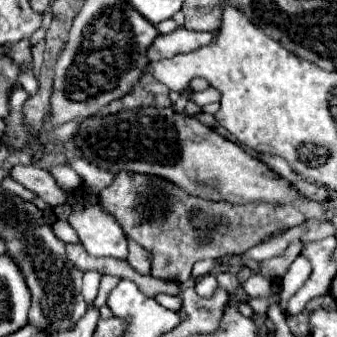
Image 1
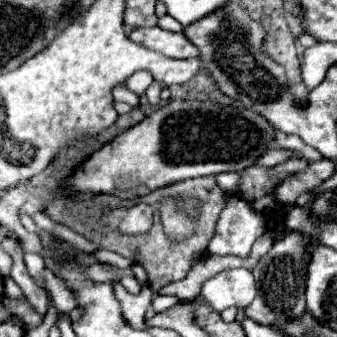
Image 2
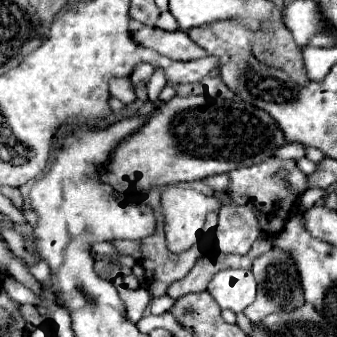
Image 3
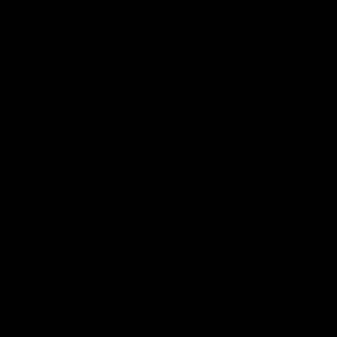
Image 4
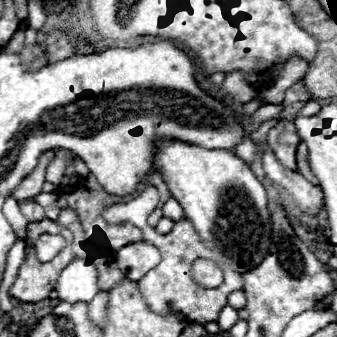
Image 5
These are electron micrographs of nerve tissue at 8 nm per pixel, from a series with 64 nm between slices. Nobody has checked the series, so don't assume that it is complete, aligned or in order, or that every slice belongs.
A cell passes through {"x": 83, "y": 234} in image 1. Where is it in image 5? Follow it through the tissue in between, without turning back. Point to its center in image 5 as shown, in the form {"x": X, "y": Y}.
{"x": 135, "y": 261}

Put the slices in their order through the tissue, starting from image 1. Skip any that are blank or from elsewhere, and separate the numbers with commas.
1, 2, 3, 5

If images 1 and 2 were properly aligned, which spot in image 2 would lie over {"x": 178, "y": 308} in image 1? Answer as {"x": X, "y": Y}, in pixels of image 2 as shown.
{"x": 158, "y": 308}

